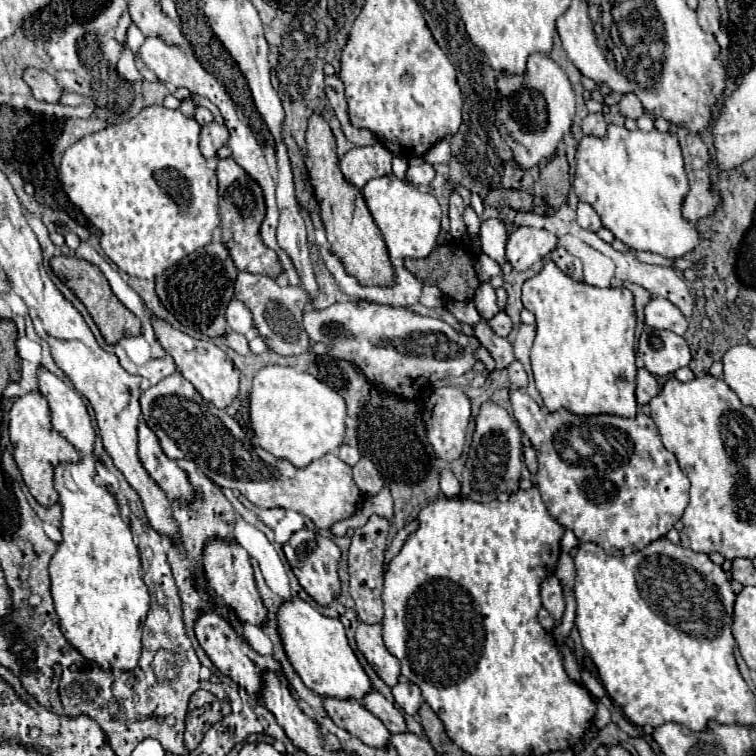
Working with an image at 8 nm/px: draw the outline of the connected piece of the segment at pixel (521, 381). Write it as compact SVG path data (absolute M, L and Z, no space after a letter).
M519 360L511 362L507 366L507 372L509 372L509 380L511 380L513 388L519 388L519 390L527 388L527 372L525 372L523 364L519 364Z

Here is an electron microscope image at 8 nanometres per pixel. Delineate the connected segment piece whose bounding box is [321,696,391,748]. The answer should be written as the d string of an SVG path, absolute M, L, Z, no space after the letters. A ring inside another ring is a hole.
M321 698L323 708L329 714L329 718L349 734L357 736L361 742L377 748L387 748L387 740L391 732L383 726L383 722L361 708L357 700L335 700L335 698Z

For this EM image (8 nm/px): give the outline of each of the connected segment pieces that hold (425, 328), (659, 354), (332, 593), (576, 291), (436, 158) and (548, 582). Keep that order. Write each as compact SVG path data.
M365 300L335 302L325 310L309 310L303 314L303 326L313 342L329 346L331 356L353 362L369 382L401 398L413 398L423 386L469 372L475 364L473 350L479 346L477 338L453 330L443 320L425 318L407 308L369 304Z
M645 326L639 336L637 352L645 368L655 376L673 374L675 370L685 368L691 360L689 346L681 336L649 326Z
M301 528L299 532L295 532L291 536L291 540L283 546L283 552L285 552L285 558L293 570L293 574L297 576L301 588L321 606L329 606L337 594L341 592L341 582L339 582L339 576L337 576L337 568L339 568L339 560L341 560L341 550L339 546L315 532L315 530L309 530L309 528Z
M547 262L541 272L523 284L523 304L537 318L537 336L531 348L531 366L535 386L549 412L565 408L577 416L613 414L635 418L635 314L633 296L627 288L595 288L583 282L573 282L553 262Z
M441 140L433 145L427 154L425 154L424 159L426 159L426 161L427 155L433 155L431 156L432 163L439 163L439 161L443 161L443 163L449 163L451 159L450 145L446 141Z
M549 576L543 580L541 584L541 600L543 606L549 610L549 614L555 620L555 626L561 624L563 612L565 612L565 600L563 600L563 592L561 592L561 584L555 576Z

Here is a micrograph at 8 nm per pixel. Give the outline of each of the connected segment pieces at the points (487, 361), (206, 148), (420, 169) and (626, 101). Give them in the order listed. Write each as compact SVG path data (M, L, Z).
M480 346L474 351L474 357L476 360L481 361L489 372L494 370L495 361L483 346Z
M211 122L211 124L205 124L201 126L201 136L199 136L199 148L201 148L201 154L205 158L213 158L215 152L227 142L227 128L223 124L217 124L217 122Z
M423 162L421 166L409 166L405 172L405 180L411 182L413 186L429 186L433 176L435 176L435 170L429 162Z
M627 92L627 94L621 96L619 110L621 110L623 116L633 118L633 120L637 120L639 116L643 116L643 112L645 112L643 106L641 106L641 102L639 102L639 98L637 98L637 94L633 94L633 92Z

